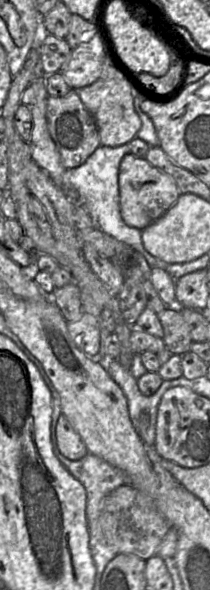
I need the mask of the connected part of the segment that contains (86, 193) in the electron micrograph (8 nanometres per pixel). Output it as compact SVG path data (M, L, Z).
M129 144L117 147L100 145L82 165L66 170L63 176L65 189L62 190L76 205L87 211L96 227L142 253L152 268L164 268L167 263L157 259L144 248L142 230L128 226L121 216L118 175L121 160L126 154L130 154Z

